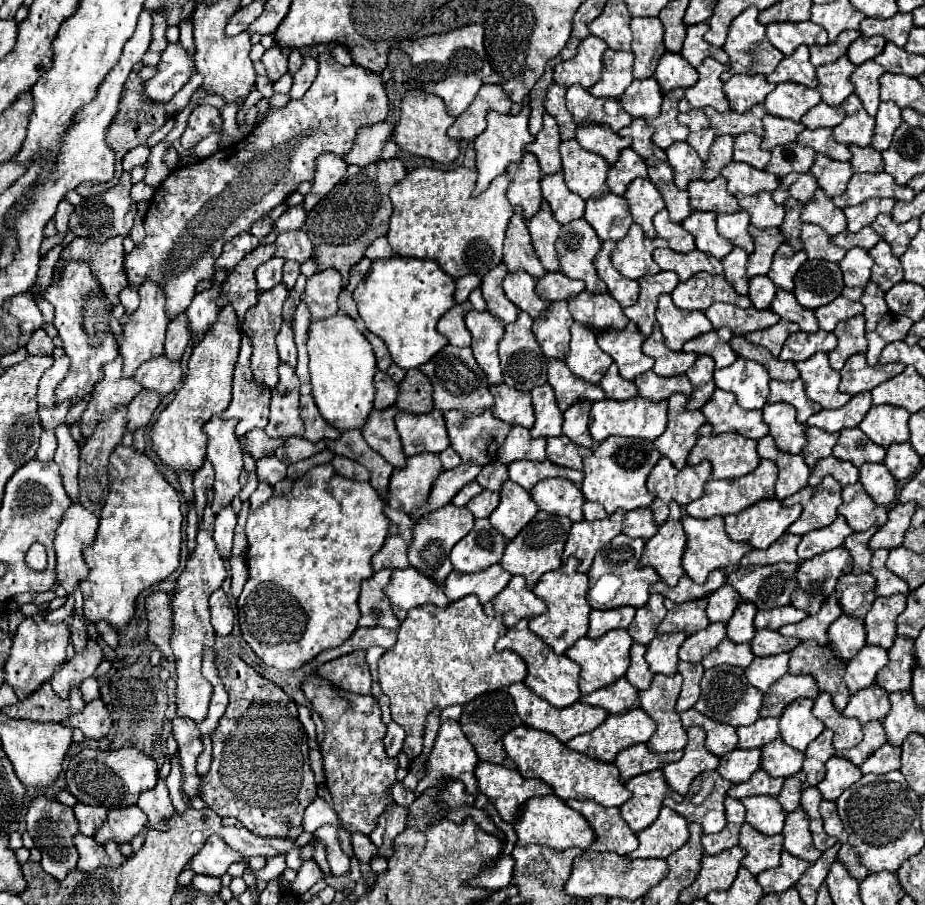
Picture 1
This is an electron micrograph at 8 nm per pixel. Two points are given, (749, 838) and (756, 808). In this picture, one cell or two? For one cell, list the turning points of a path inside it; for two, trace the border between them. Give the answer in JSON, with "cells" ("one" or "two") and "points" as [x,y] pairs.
{"cells":"two","points":[[745,822],[749,823],[754,829],[756,829],[756,831],[762,832],[763,834],[771,836],[781,834]]}

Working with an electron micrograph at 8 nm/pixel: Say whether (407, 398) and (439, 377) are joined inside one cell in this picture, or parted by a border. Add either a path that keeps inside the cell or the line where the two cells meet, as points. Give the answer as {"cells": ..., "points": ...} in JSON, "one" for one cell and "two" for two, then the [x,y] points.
{"cells":"two","points":[[420,368],[422,370],[422,373],[424,373],[424,375],[426,375],[426,377],[430,379],[430,383],[432,384],[435,408]]}

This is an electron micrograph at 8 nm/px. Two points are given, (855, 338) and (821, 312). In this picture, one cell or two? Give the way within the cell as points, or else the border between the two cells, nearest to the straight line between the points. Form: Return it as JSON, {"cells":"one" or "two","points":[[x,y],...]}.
{"cells":"two","points":[[834,332],[834,329],[838,326],[838,323],[841,323],[842,321],[847,321],[852,317],[857,317],[858,315],[863,315]]}

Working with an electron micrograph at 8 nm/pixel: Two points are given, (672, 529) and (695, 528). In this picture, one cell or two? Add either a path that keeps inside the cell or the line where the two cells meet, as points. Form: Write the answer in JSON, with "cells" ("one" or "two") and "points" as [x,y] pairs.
{"cells":"two","points":[[685,514],[684,518],[682,519],[682,525],[687,537],[686,550],[684,551],[684,556],[682,557],[682,567],[684,568],[685,574]]}

